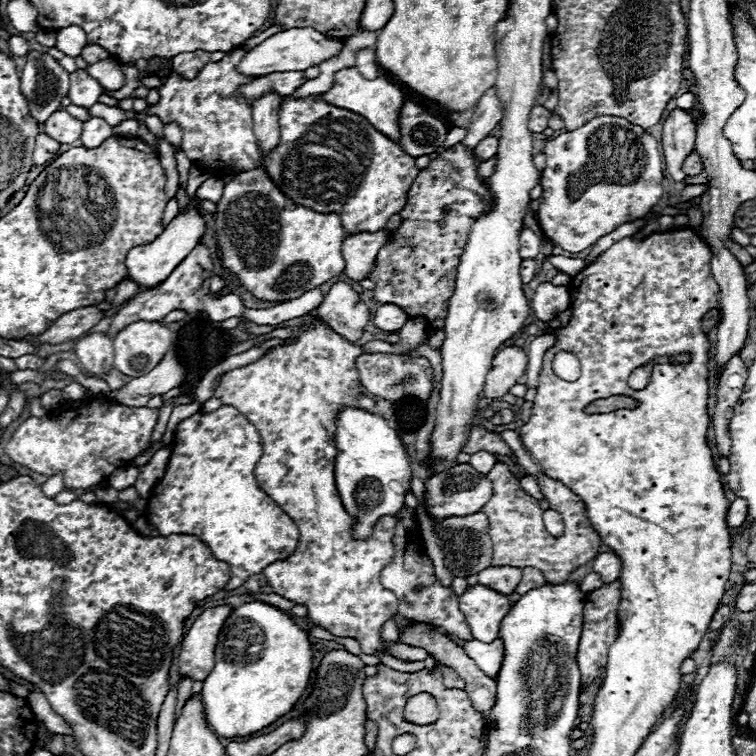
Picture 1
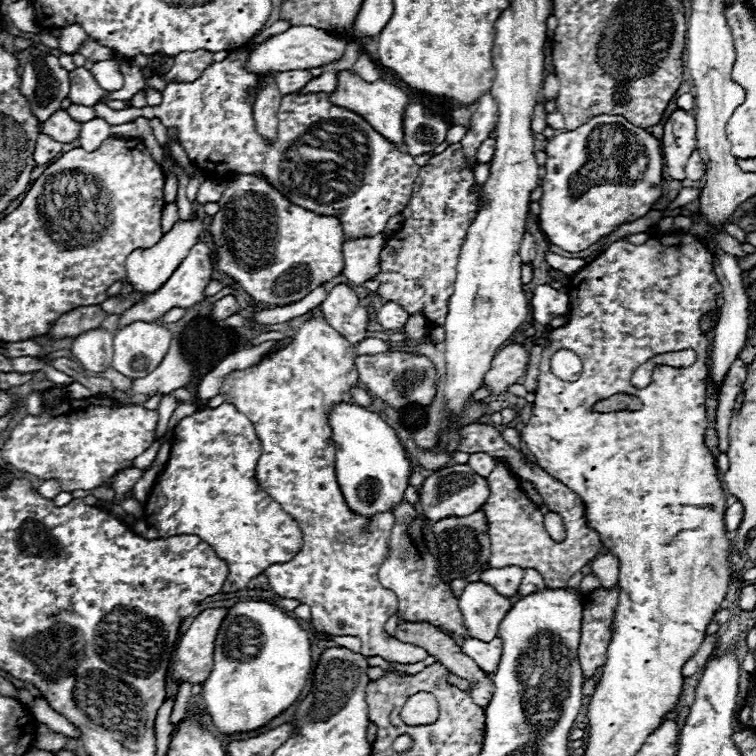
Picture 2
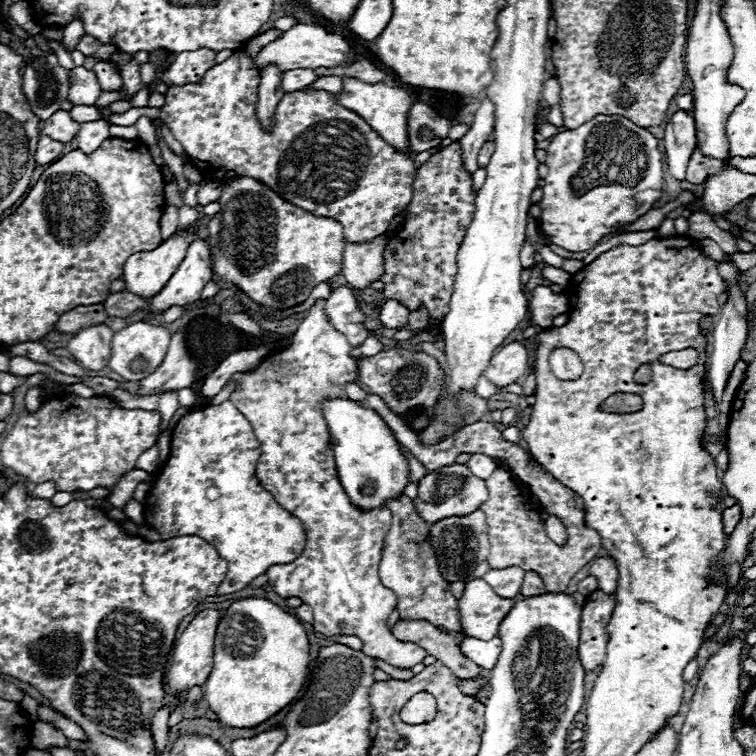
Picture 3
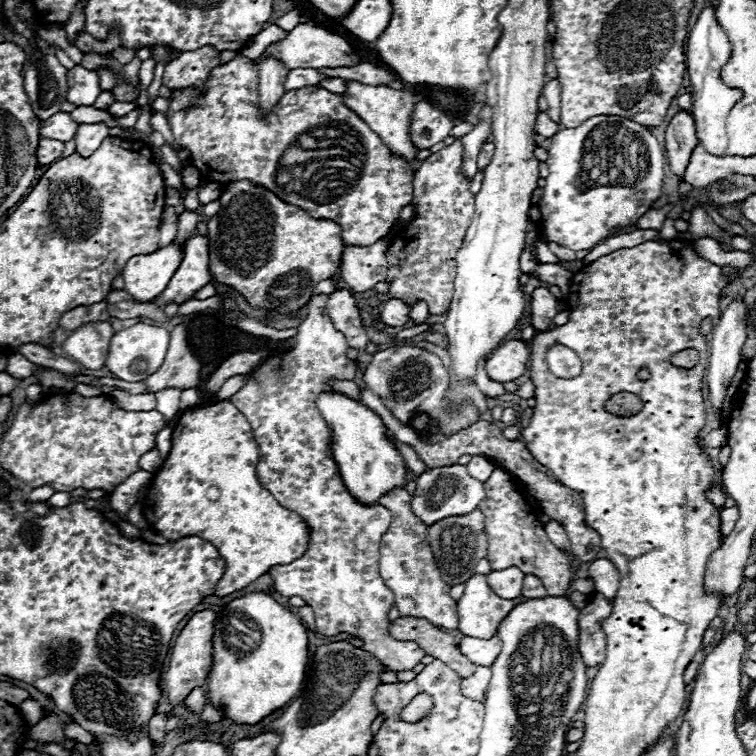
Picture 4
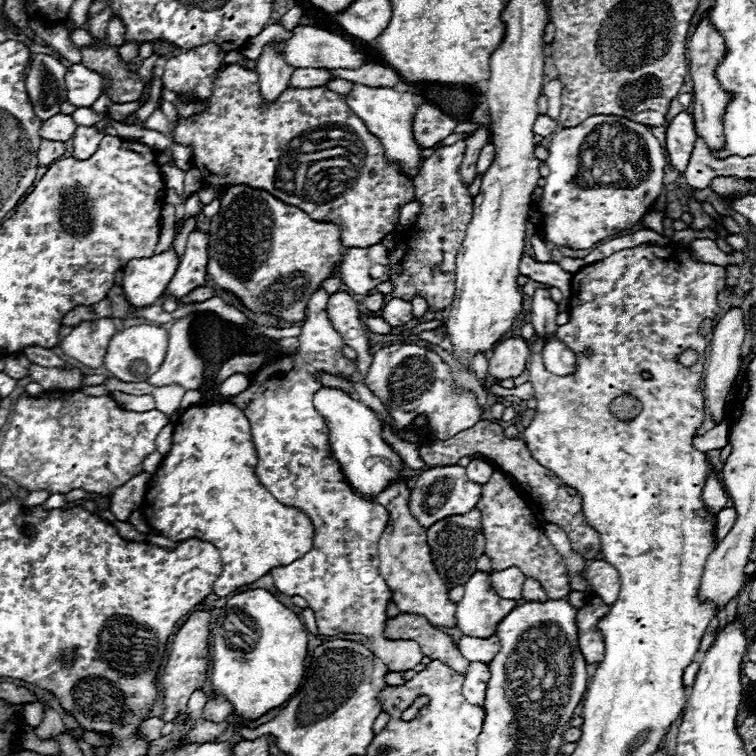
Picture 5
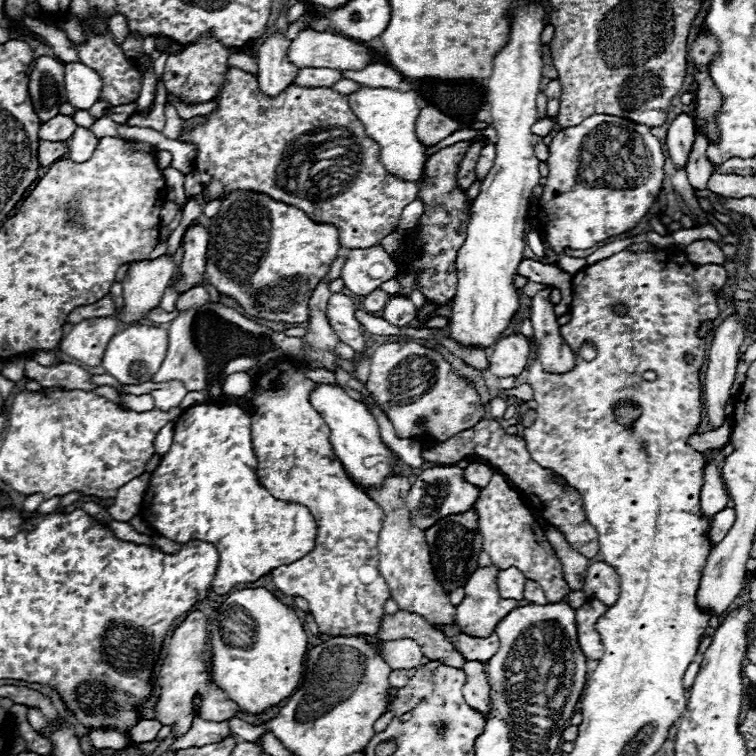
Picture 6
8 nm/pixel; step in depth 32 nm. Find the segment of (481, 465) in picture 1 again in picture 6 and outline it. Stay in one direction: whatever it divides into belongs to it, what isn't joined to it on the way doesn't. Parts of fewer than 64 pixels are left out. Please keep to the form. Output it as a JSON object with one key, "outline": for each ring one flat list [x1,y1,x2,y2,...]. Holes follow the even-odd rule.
{"outline":[[470,462,466,468,466,480,470,484,476,484,478,488,484,488,490,482,492,474,494,474,494,470,482,462]]}

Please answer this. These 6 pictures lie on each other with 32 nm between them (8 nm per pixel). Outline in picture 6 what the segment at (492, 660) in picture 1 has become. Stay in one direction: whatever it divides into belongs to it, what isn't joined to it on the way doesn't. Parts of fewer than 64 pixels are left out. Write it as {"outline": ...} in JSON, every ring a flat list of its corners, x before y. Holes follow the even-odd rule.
{"outline":[[464,632,458,634,456,640,456,650,466,658,466,660,478,660,478,662,486,662,490,660,496,650,498,650,498,638,486,636,486,638,476,638,476,636,468,636]]}

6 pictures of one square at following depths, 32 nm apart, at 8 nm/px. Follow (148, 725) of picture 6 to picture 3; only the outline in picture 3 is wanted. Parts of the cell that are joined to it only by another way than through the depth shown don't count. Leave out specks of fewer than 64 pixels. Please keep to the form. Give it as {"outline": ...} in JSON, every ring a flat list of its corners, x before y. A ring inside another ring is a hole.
{"outline":[[162,708,160,712,156,712,156,716,152,718,152,738,156,742,158,752,162,752,162,748,168,742,168,716,170,716,170,708]]}

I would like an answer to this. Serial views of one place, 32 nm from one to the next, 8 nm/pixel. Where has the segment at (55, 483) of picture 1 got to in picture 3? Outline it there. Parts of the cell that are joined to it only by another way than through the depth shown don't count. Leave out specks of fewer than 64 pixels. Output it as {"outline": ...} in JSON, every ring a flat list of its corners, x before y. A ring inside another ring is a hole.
{"outline":[[44,482,44,484,40,484,40,486,36,486,36,488,32,490,32,496,34,496,34,498,44,498,44,500,50,500,56,492,58,492,58,490,56,490,54,482]]}

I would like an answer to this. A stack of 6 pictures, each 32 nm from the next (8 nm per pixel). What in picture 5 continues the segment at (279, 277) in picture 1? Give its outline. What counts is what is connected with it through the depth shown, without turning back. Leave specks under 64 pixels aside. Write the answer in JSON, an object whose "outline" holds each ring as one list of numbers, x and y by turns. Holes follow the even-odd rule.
{"outline":[[246,186,230,188,222,198,220,212,212,218,208,236,208,278,212,286,234,294,250,312,266,314,286,322,302,322,306,318,306,306,314,290,326,280,334,264,342,258,340,228,332,222,316,222,296,206,276,200,264,190]]}

